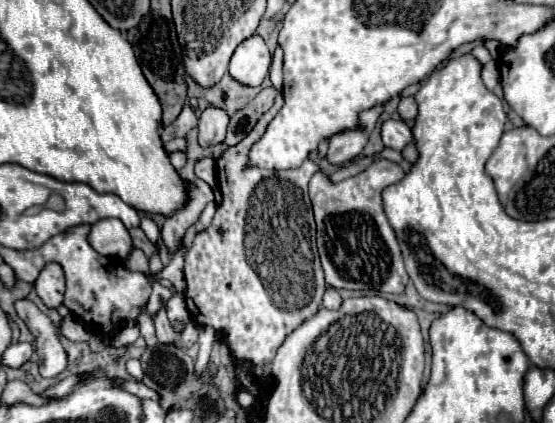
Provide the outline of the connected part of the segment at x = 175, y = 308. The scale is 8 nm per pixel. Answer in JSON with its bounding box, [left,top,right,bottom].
[167,293,191,333]

